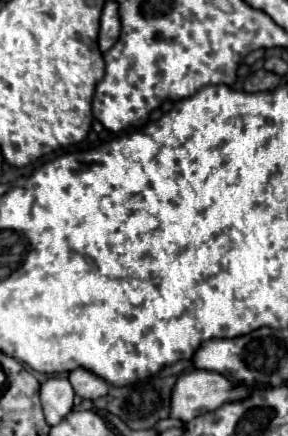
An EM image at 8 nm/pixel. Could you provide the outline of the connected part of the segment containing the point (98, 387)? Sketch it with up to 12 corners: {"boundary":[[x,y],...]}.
{"boundary":[[86,369],[68,375],[74,393],[94,401],[108,393],[108,383]]}

